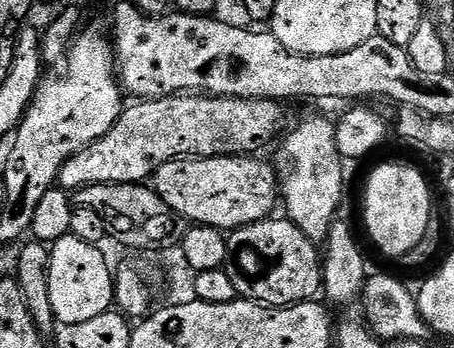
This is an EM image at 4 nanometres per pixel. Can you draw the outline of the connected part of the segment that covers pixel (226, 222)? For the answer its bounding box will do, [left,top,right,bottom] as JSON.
[153,155,280,231]

